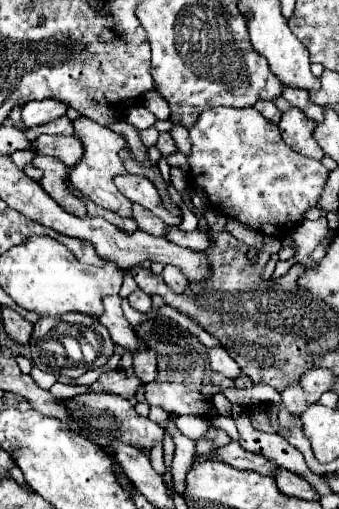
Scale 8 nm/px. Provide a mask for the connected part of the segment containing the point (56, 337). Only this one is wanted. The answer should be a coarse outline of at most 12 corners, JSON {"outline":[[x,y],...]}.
{"outline":[[72,312],[40,316],[32,362],[78,378],[114,354],[108,330]]}

